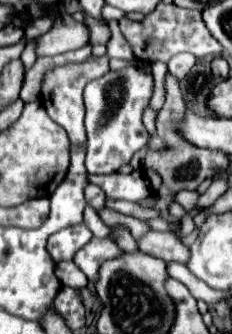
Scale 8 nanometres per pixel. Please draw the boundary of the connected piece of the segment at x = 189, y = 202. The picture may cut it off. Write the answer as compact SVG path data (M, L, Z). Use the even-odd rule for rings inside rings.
M182 190L176 194L175 201L178 202L178 204L182 204L184 208L192 208L194 202L196 202L196 198L198 198L197 191Z

